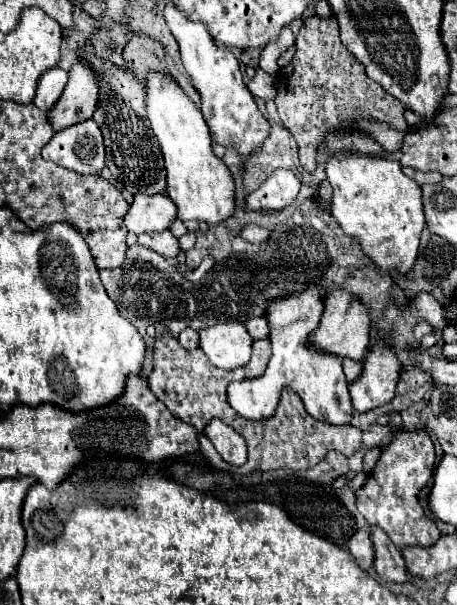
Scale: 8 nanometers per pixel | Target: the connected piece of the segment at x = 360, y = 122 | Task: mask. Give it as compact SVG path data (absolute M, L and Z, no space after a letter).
M312 16L312 18L304 20L304 24L296 36L296 54L294 54L292 62L284 70L278 72L276 90L278 90L278 94L276 94L274 102L278 108L280 120L282 120L284 128L296 138L298 150L300 150L300 164L310 172L316 168L316 146L320 142L324 142L324 136L334 128L352 126L352 128L368 134L376 142L380 142L386 152L396 152L402 146L402 138L406 136L406 130L408 130L408 124L404 120L406 108L396 98L390 98L390 94L386 94L382 90L382 86L378 86L374 80L370 80L366 76L362 64L346 50L346 46L342 46L340 28L338 28L336 18Z

